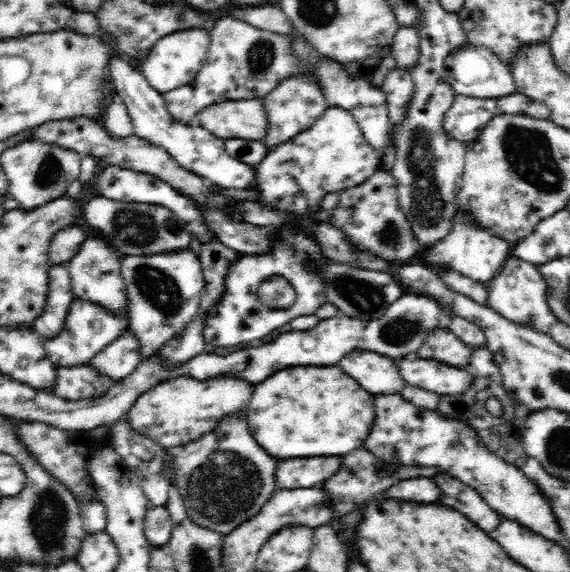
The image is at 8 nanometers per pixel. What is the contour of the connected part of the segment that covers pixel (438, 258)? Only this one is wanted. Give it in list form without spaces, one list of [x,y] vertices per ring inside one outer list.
[[[457,204],[455,205],[455,217],[453,218],[450,230],[444,235],[444,238],[441,238],[435,243],[430,243],[425,247],[420,263],[436,271],[440,270],[440,268],[452,269],[463,274],[464,277],[472,278],[474,282],[490,282],[500,272],[500,268],[504,266],[504,262],[507,262],[510,257],[512,244],[510,244],[510,241],[505,241],[504,238],[496,236],[490,229],[486,229],[480,221],[476,221],[474,219],[474,213],[470,213],[466,209],[460,211],[457,208]]]

